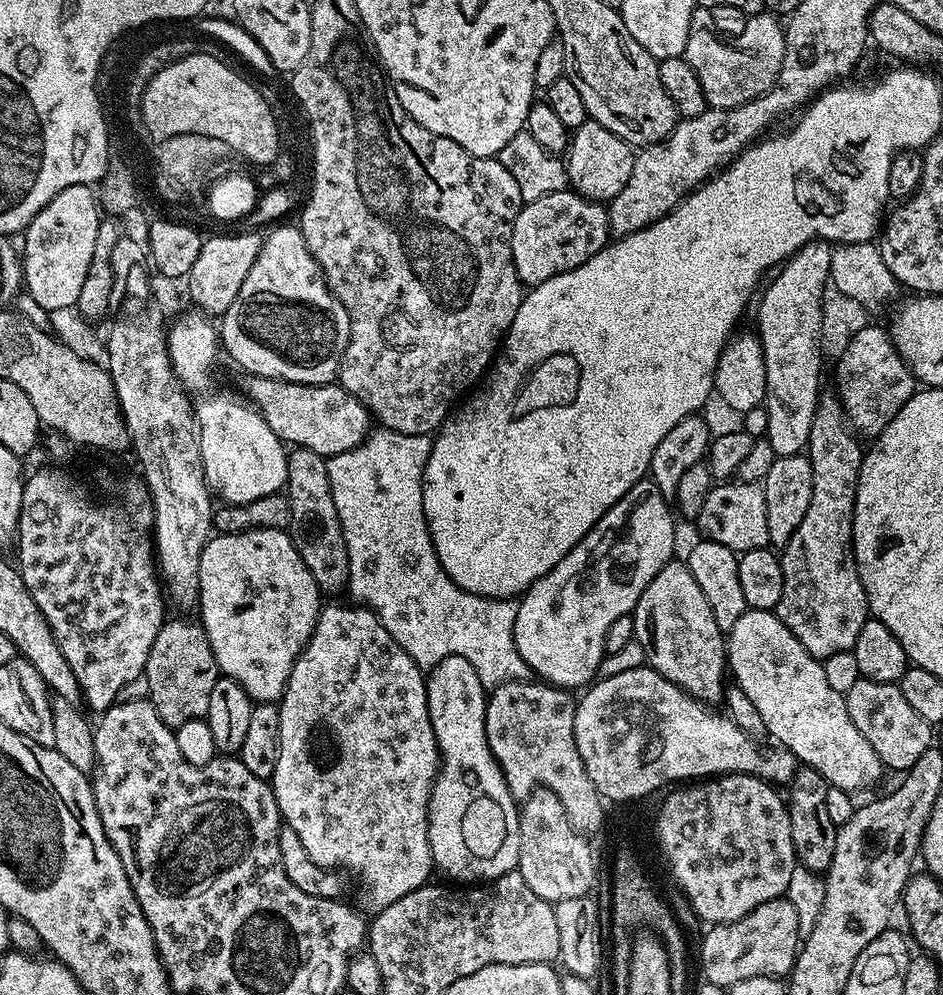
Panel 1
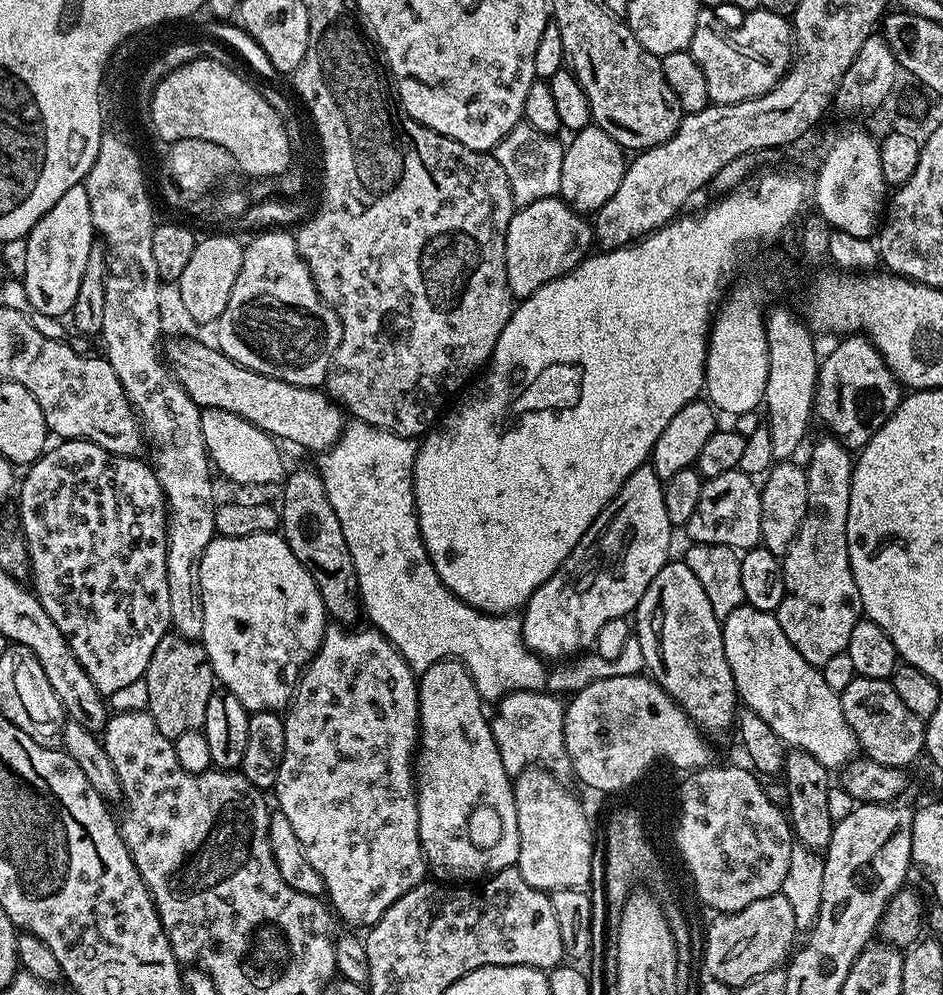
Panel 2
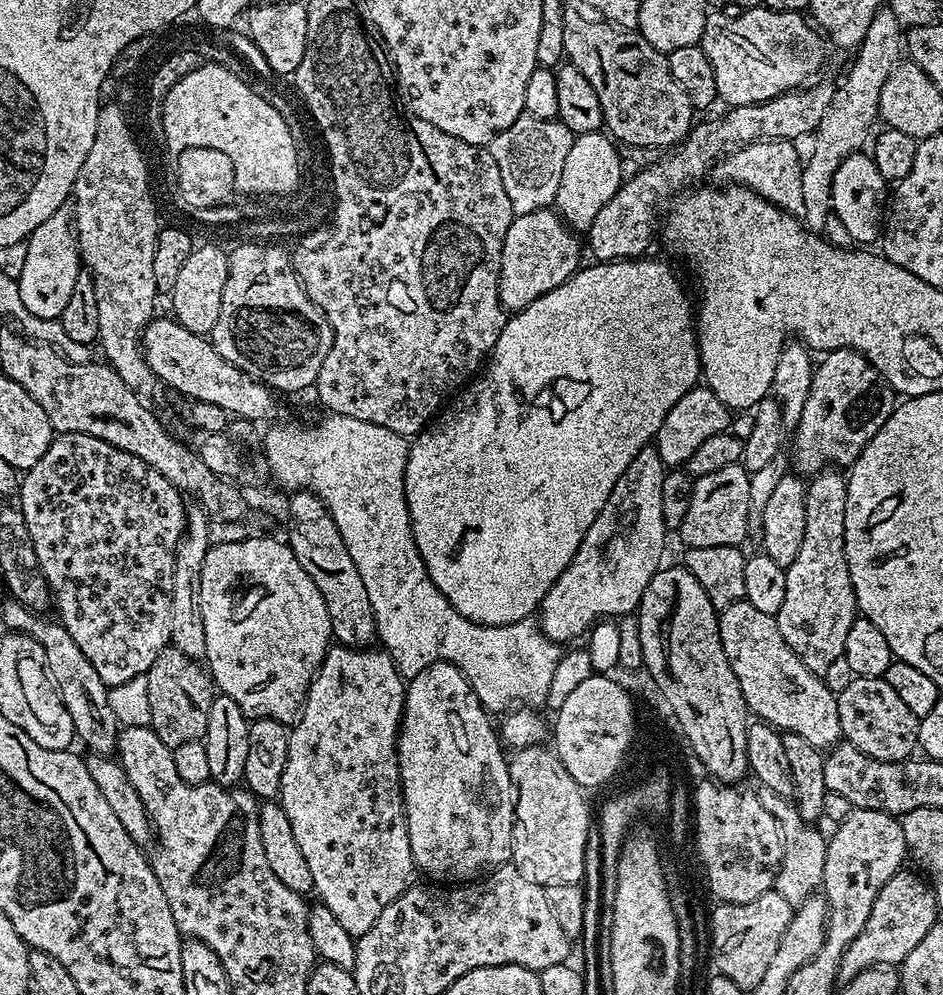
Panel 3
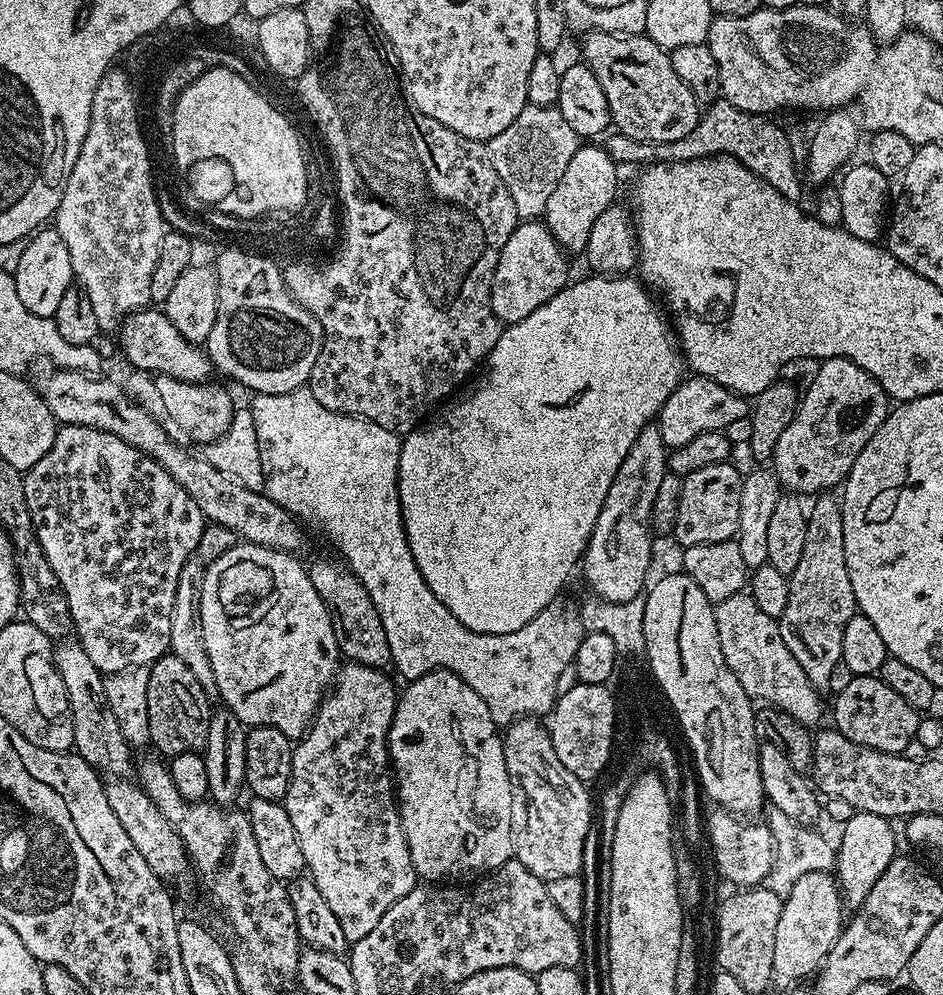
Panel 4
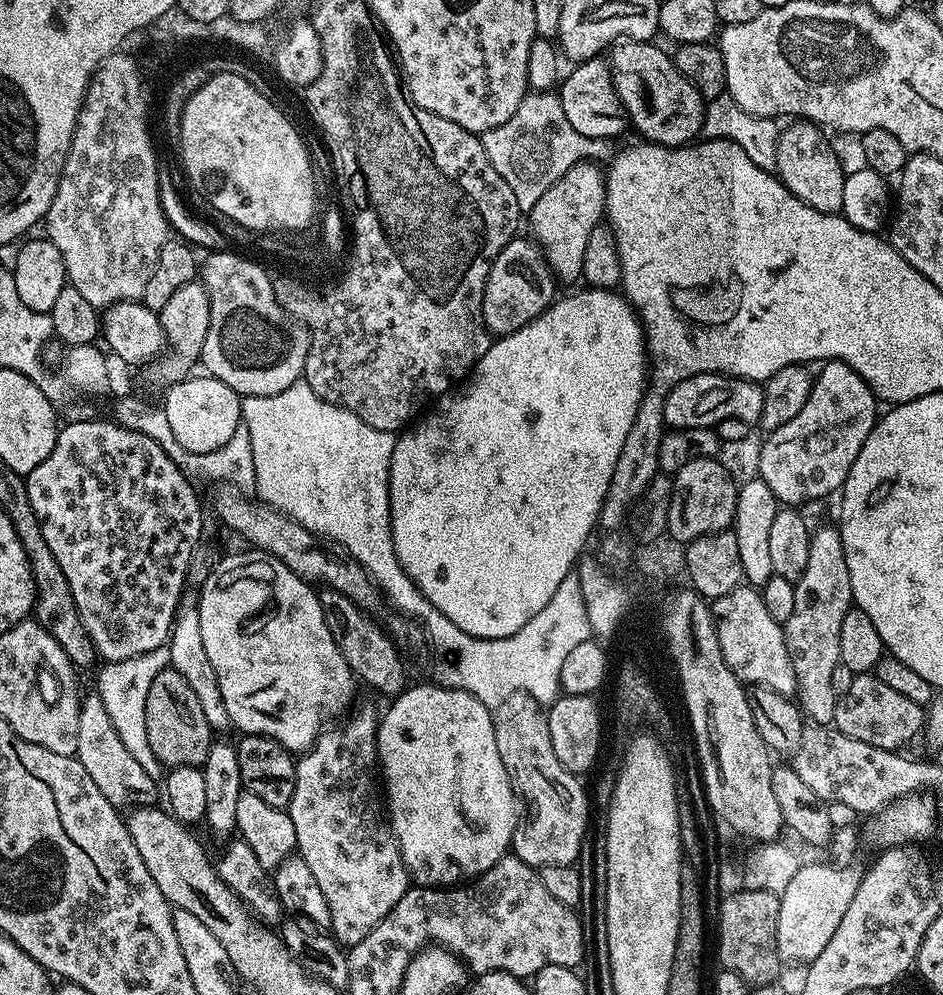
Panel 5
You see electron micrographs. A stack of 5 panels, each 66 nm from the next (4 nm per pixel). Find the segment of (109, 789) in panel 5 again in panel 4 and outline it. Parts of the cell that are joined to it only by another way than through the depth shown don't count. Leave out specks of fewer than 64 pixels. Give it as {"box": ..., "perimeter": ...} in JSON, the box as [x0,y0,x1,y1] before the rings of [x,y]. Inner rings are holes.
{"box":[54,642,134,777],"perimeter":[[[79,642],[57,643],[54,648],[54,659],[58,674],[66,686],[68,705],[72,711],[75,755],[82,757],[105,777],[131,777],[134,772],[134,749],[126,742],[122,726],[118,726],[118,718],[114,718],[114,710],[110,710],[108,705],[104,693],[105,673],[100,672],[98,666],[94,666],[94,662],[90,662],[90,657],[86,655],[86,650]]]}

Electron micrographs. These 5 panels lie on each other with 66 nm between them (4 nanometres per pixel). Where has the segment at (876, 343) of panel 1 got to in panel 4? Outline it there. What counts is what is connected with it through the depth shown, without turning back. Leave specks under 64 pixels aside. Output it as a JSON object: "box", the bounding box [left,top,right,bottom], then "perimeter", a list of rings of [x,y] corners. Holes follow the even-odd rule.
{"box":[770,356,890,494],"perimeter":[[[832,356],[817,368],[820,369],[813,374],[808,389],[803,389],[790,426],[782,430],[782,438],[778,438],[778,446],[774,446],[770,461],[772,471],[780,480],[781,489],[792,494],[824,494],[832,490],[835,484],[836,487],[843,485],[854,466],[854,458],[862,454],[862,446],[874,438],[878,426],[882,426],[890,411],[890,397],[886,389],[873,376],[866,374],[862,366],[841,356]]]}

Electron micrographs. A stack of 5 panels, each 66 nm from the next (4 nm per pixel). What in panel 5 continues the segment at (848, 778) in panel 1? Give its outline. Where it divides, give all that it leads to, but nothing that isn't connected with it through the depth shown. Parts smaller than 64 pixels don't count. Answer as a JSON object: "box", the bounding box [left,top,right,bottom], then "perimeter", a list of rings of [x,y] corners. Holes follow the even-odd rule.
{"box":[710,586,795,697],"perimeter":[[[741,586],[711,601],[710,607],[716,620],[718,646],[722,646],[722,654],[732,673],[745,685],[769,688],[783,696],[795,697],[794,666],[786,650],[784,629],[770,618],[761,593],[755,587]]]}

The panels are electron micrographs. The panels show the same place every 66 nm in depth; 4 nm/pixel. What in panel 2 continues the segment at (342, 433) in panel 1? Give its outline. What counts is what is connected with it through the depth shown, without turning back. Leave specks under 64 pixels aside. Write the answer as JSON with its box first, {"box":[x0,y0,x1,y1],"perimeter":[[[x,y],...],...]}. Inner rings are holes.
{"box":[162,340,346,454],"perimeter":[[[172,340],[162,348],[172,375],[201,410],[229,411],[258,426],[277,441],[289,440],[315,454],[327,452],[340,441],[346,427],[346,413],[327,391],[294,386],[273,376],[258,374],[258,370],[234,362],[225,352],[208,344],[200,340]]]}

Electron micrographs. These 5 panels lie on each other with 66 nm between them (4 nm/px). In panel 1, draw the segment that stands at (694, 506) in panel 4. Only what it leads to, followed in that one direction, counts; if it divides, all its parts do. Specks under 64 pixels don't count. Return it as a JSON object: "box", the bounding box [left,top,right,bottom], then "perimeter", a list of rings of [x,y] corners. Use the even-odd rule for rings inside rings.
{"box":[698,482,769,554],"perimeter":[[[720,482],[706,494],[706,503],[702,506],[702,514],[698,521],[700,532],[705,541],[721,548],[729,548],[731,552],[741,554],[750,550],[769,547],[768,531],[766,530],[766,498],[760,484],[741,484],[739,482]]]}

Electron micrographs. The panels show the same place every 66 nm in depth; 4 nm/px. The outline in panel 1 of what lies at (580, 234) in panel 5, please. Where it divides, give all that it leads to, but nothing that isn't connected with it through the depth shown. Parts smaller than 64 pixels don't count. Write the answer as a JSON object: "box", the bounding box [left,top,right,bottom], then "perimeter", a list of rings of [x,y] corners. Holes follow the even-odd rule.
{"box":[566,118,635,201],"perimeter":[[[590,118],[570,136],[566,167],[571,191],[587,200],[610,201],[616,197],[618,190],[622,190],[622,186],[626,186],[630,179],[630,170],[634,170],[635,161],[633,145],[618,138],[618,134],[610,134],[606,126]]]}

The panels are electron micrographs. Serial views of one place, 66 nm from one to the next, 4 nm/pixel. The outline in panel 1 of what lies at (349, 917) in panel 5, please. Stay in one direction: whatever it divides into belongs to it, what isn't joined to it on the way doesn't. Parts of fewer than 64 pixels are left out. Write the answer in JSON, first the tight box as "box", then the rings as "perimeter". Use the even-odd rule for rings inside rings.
{"box":[271,603,441,913],"perimeter":[[[355,603],[328,604],[320,609],[320,616],[308,640],[308,647],[300,651],[300,657],[294,662],[294,670],[290,670],[288,684],[284,694],[278,701],[282,734],[278,750],[278,766],[274,766],[271,778],[272,793],[278,802],[283,823],[294,834],[298,834],[298,842],[306,846],[306,854],[318,862],[318,866],[333,870],[343,870],[360,879],[360,904],[365,913],[381,912],[386,906],[398,902],[406,894],[425,887],[429,883],[428,875],[433,875],[434,865],[430,854],[430,834],[428,833],[428,803],[432,797],[432,783],[440,770],[441,754],[438,742],[434,738],[434,726],[430,726],[430,710],[428,709],[428,685],[422,669],[390,638],[390,630],[382,626],[382,622],[371,610]]]}

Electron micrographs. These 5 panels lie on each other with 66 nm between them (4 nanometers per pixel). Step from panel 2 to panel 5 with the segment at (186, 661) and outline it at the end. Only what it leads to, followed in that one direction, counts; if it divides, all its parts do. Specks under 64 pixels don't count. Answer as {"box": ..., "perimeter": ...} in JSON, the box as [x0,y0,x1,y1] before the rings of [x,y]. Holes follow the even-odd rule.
{"box":[146,666,214,770],"perimeter":[[[170,666],[150,682],[150,694],[146,694],[146,734],[150,737],[154,758],[168,770],[178,766],[199,768],[210,754],[214,733],[206,722],[206,714],[202,714],[202,705],[194,690],[190,690],[190,682]]]}

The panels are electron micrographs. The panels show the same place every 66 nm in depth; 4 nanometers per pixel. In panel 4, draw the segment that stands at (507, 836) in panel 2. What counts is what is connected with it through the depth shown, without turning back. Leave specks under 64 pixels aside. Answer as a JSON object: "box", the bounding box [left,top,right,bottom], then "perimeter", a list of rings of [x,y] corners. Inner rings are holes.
{"box":[388,668,514,882],"perimeter":[[[438,668],[434,672],[427,672],[422,674],[422,678],[411,681],[407,685],[408,689],[399,693],[396,701],[396,709],[394,710],[394,718],[390,722],[390,730],[388,731],[388,759],[390,761],[391,771],[394,773],[394,791],[398,801],[400,810],[400,821],[402,822],[402,830],[406,834],[406,846],[410,846],[410,862],[414,862],[414,870],[417,877],[424,882],[460,882],[463,876],[472,876],[471,878],[480,878],[489,872],[496,871],[508,860],[513,859],[514,856],[514,816],[512,820],[512,792],[514,796],[514,785],[510,774],[506,770],[506,758],[504,757],[504,742],[502,739],[501,729],[498,727],[495,720],[493,720],[490,710],[486,706],[486,702],[482,702],[482,698],[478,698],[478,694],[474,694],[474,690],[470,690],[470,686],[466,686],[466,682],[462,682],[462,678],[458,678],[452,672],[447,672],[445,668]]]}

